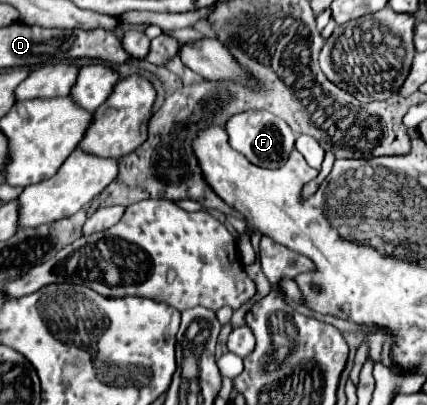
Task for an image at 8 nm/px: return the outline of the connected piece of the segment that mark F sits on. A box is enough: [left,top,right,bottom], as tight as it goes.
[227,111,297,169]

